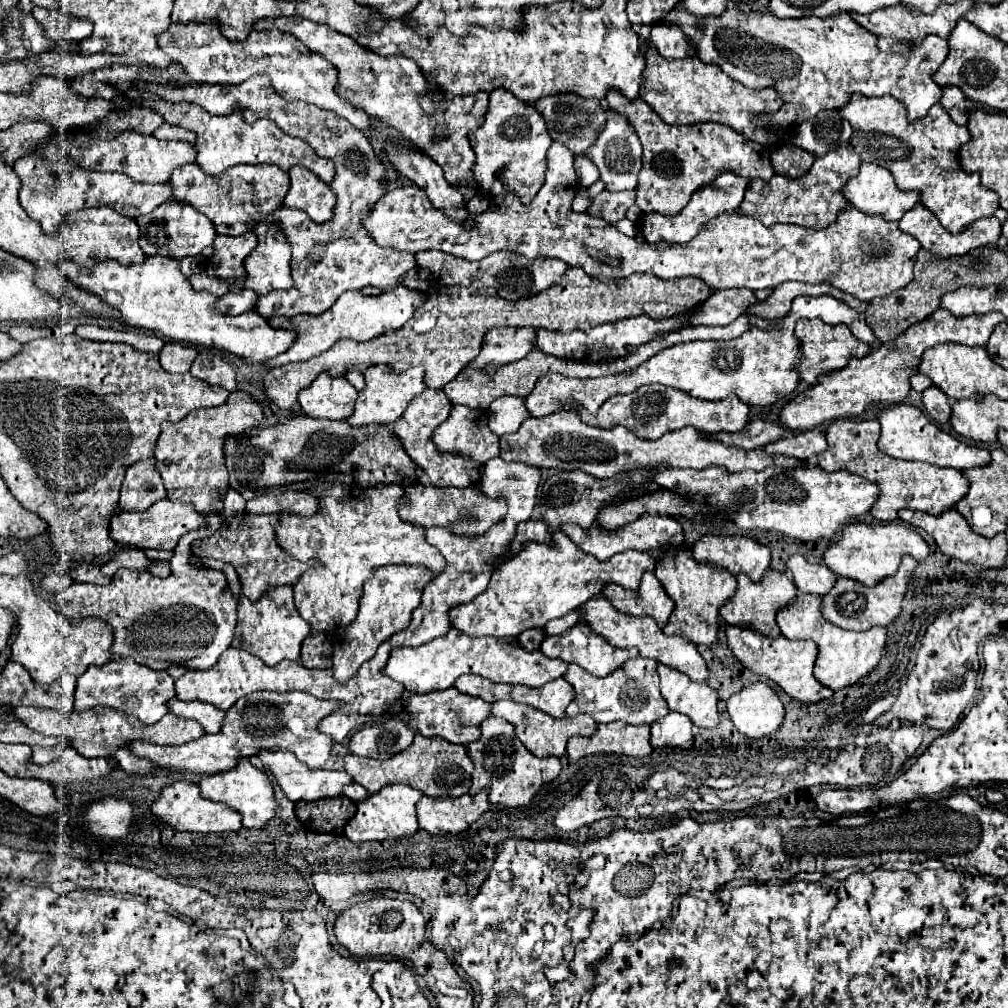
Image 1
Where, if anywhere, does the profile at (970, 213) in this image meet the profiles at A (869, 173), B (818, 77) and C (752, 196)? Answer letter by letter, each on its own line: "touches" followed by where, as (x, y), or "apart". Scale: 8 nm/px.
A: touches (893, 178)
B: touches (891, 97)
C: touches (856, 151)

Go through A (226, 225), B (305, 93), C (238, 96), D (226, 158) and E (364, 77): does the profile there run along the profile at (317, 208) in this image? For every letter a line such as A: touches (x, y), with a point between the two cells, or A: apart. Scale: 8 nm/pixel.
A: touches (288, 188)
B: apart
C: touches (310, 217)
D: touches (311, 171)
E: apart

